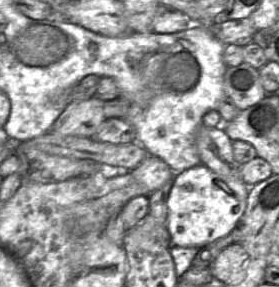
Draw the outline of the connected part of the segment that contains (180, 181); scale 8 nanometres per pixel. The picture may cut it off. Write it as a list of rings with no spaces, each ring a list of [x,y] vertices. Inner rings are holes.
[[[202,163],[175,173],[166,223],[172,245],[201,248],[230,234],[245,212],[249,188],[242,179],[217,174]]]

